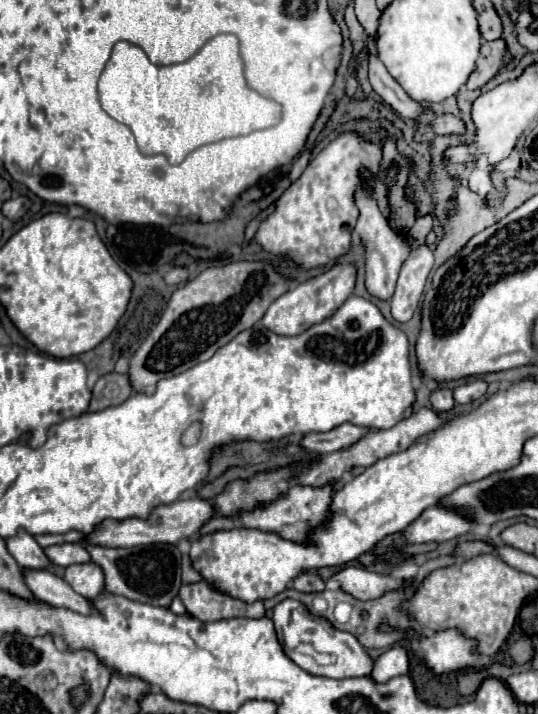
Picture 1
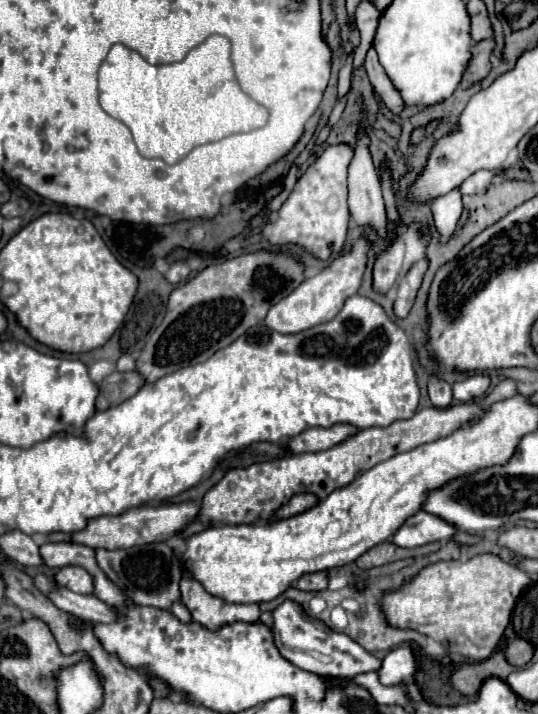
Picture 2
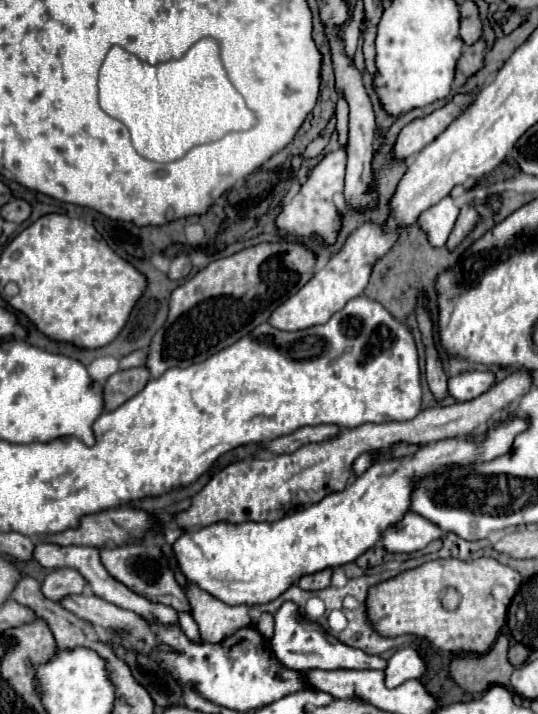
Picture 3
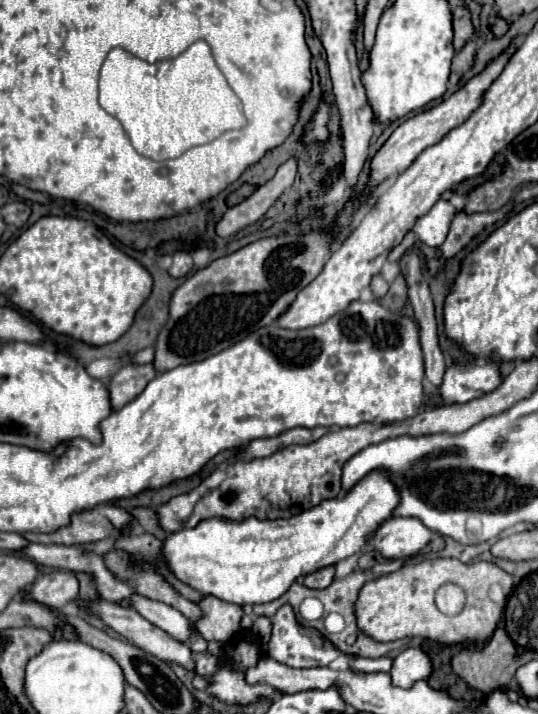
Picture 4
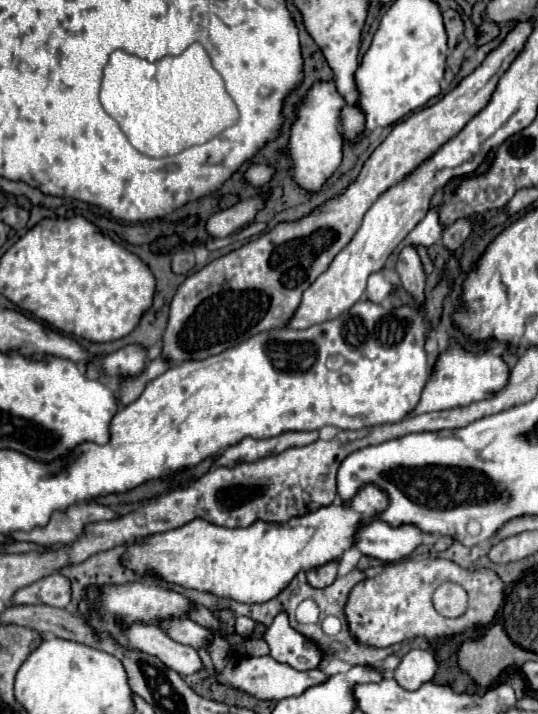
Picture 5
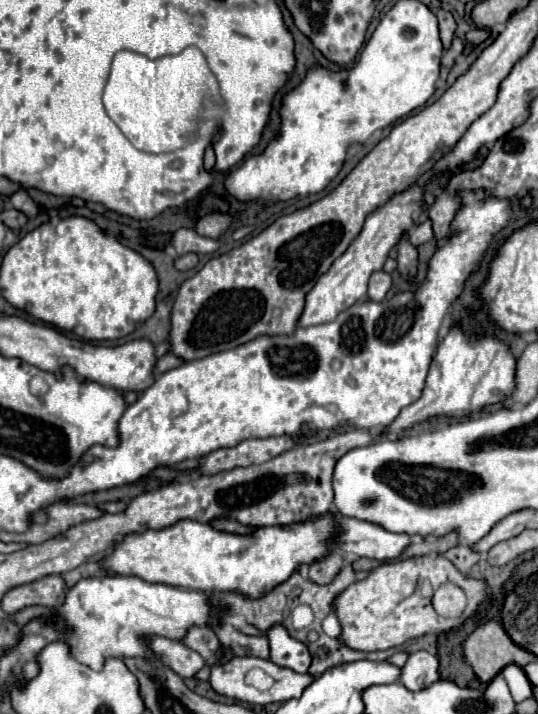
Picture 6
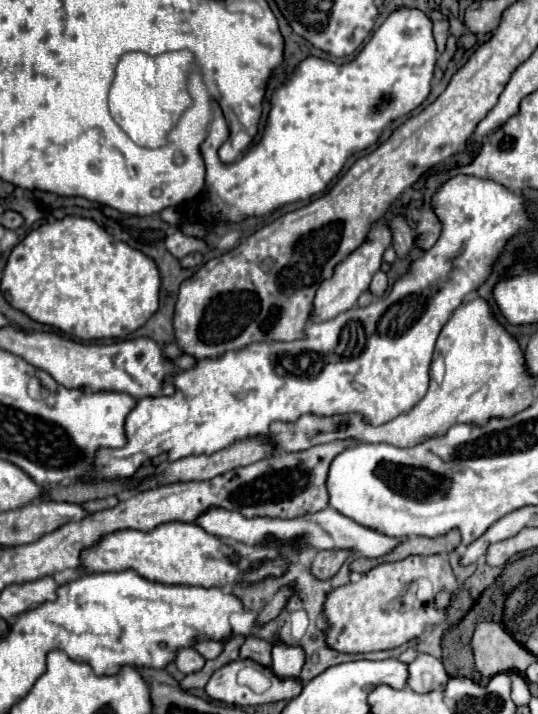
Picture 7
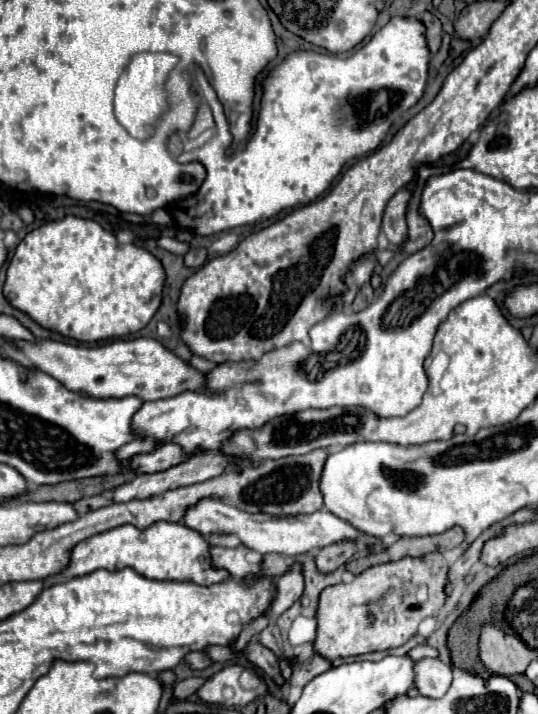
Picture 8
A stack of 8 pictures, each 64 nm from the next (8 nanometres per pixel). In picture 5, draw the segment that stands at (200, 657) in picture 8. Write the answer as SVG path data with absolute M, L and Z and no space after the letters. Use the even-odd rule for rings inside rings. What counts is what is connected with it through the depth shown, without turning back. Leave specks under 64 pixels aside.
M128 624L124 636L132 648L160 658L178 674L194 674L202 668L202 660L192 646L172 640L162 628L156 628L156 624Z

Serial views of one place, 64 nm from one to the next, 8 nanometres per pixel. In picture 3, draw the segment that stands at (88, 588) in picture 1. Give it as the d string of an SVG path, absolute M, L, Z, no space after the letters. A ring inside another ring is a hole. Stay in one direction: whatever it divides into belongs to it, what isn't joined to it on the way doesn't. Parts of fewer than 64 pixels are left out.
M60 568L44 578L42 592L46 598L58 602L68 594L82 594L86 584L88 582L84 580L84 576L80 576L80 572L76 572L74 568Z

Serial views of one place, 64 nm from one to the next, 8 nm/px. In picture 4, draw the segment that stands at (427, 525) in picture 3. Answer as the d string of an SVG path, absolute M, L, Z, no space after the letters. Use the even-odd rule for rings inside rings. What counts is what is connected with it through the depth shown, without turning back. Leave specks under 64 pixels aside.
M390 518L386 520L372 538L372 544L384 558L408 558L418 554L434 532L416 518Z

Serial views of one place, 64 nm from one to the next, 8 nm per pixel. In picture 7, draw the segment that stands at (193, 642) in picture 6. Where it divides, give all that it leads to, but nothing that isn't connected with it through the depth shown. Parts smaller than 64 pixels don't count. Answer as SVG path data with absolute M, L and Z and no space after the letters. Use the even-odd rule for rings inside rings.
M202 640L200 644L194 644L194 650L200 652L206 660L212 660L222 652L222 642L218 642L218 640Z

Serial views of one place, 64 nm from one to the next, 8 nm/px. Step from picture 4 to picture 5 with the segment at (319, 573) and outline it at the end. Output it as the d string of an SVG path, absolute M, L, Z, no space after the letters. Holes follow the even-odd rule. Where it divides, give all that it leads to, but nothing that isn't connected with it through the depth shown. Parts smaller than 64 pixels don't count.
M330 562L330 564L324 564L316 570L310 570L306 574L308 584L314 588L326 588L328 584L332 584L336 580L336 570L338 570L338 562Z

